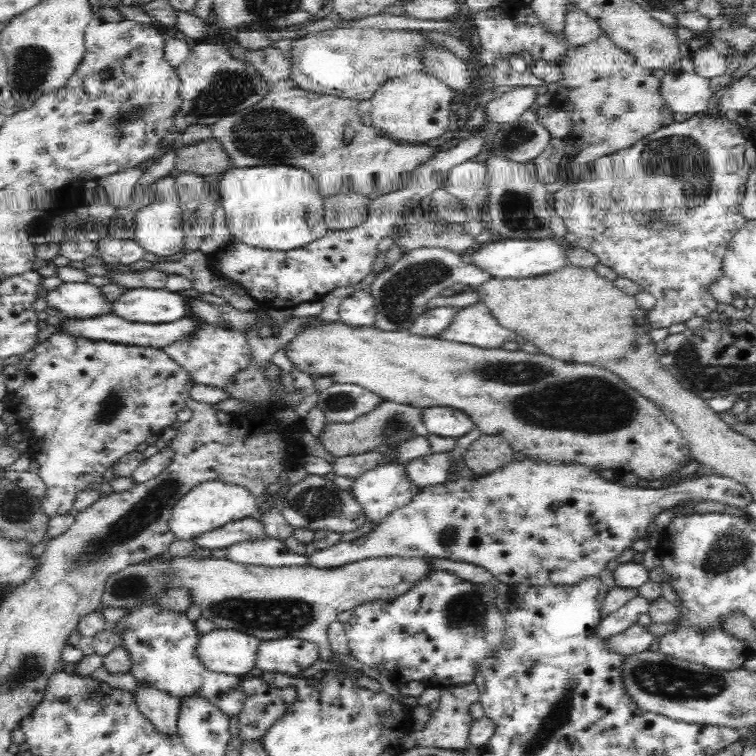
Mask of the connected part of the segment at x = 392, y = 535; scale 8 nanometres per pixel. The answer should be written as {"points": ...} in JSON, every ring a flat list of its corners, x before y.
{"points":[[532,459,514,460,505,467,477,478,462,477,436,486,423,488,413,499,394,511,370,535,357,540,340,541,331,548,310,554,307,567,339,568,368,557,434,557,472,563,492,573,494,580,510,585,537,586,574,585,587,577,598,577,611,560,615,560,639,540,646,540,657,514,682,502,702,500,745,509,753,496,743,484,733,478,711,472,708,476,694,475,679,485,654,489,649,486,623,486,619,482,600,478,597,471,581,464,541,463]]}

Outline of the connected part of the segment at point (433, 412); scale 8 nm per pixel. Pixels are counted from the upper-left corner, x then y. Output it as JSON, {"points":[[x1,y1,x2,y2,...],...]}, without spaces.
{"points":[[425,408,421,413,421,420,431,435,459,439,474,427,472,419,466,413,454,408]]}

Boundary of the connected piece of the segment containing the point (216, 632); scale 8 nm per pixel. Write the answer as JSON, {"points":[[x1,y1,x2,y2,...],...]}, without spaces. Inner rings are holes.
{"points":[[214,628,201,636,197,655,210,671,242,678,256,667,259,642,250,633]]}

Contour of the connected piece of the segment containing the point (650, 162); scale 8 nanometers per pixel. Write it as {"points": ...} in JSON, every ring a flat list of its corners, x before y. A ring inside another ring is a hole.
{"points":[[706,111,700,115,690,116,686,122,675,121,673,124,660,128,657,132,642,138,640,142,628,148,623,148,614,154,598,157,596,174,590,180,568,183,564,187,553,191,552,201,556,207,556,214,562,218,566,227,564,240,572,247,584,248,584,250,592,252,600,264,609,266,620,277,637,282,643,290,650,292,656,298,657,301,653,308,644,313,644,317,648,319,653,329,668,328,672,324,678,324,678,322,684,323,686,320,694,318,694,316,702,316,704,318,706,314,714,312,719,304,712,296,709,288,714,283,717,283,722,275,725,275,724,260,726,249,734,233,738,232,747,221,741,214,740,204,744,196,746,196,745,188,751,166,745,155,748,138,745,138,742,132,743,128,738,123,726,120,723,114,714,115]]}

